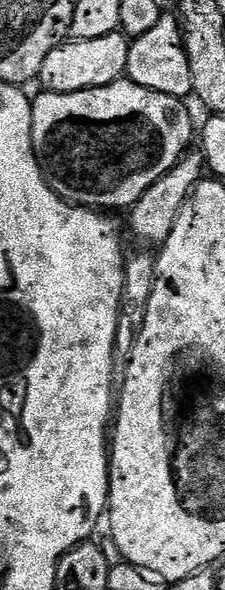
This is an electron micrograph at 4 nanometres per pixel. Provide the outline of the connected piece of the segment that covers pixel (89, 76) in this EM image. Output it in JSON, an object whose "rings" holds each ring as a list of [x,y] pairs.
{"rings":[[[119,31],[109,33],[105,37],[64,41],[60,47],[53,49],[53,53],[49,53],[49,57],[45,57],[45,65],[41,65],[39,80],[43,82],[43,90],[53,93],[77,93],[120,82],[127,70],[130,48],[131,43],[127,36]]]}

